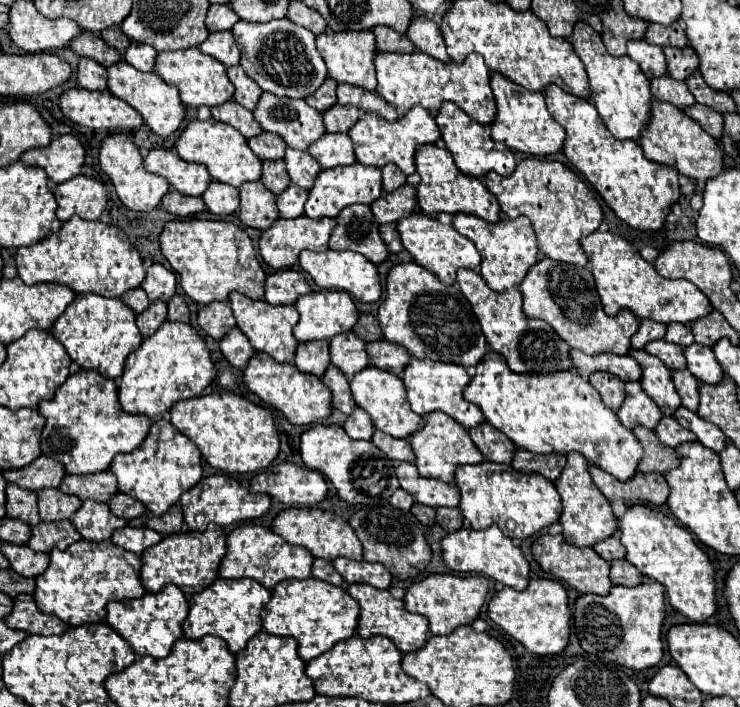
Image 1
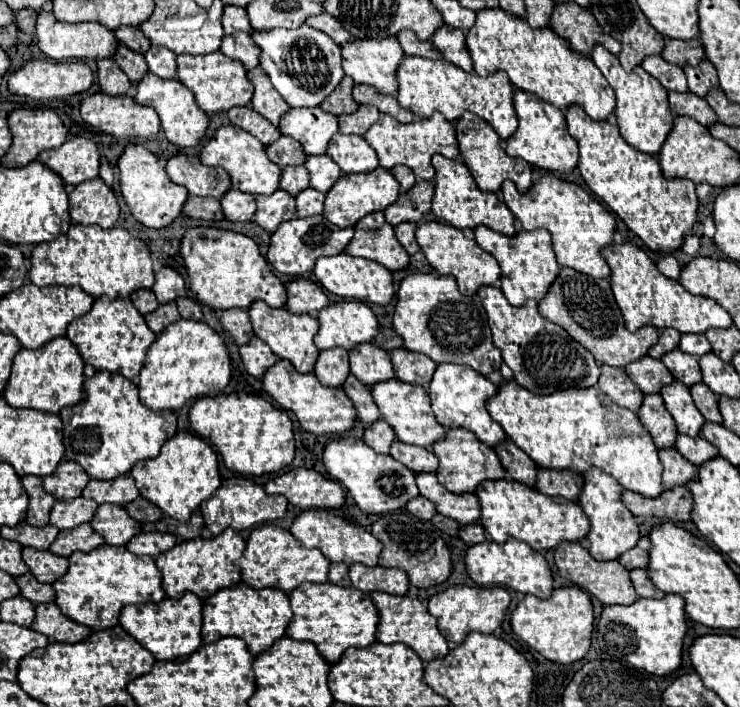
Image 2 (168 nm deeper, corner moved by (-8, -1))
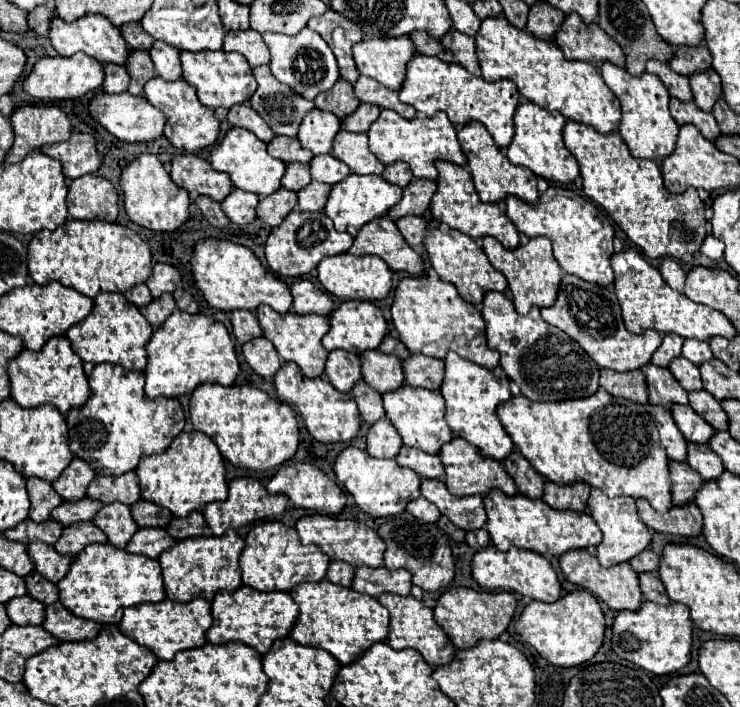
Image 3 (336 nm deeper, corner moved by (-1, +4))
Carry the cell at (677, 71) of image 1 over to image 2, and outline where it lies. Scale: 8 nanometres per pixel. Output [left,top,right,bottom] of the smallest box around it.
[685,60,719,98]

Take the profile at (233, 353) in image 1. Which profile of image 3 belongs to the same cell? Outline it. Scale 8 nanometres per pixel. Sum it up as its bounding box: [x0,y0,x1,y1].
[242,337,282,379]

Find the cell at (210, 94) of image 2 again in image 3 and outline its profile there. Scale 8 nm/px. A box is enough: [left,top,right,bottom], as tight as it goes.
[180,51,256,109]

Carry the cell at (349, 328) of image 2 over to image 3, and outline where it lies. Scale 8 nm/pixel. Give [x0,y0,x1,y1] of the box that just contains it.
[322,301,388,353]

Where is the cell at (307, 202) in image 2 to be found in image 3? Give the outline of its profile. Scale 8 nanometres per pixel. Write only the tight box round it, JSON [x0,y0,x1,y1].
[298,181,330,211]

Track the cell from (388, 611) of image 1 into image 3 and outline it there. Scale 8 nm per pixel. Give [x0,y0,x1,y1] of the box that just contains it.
[378,593,456,665]

